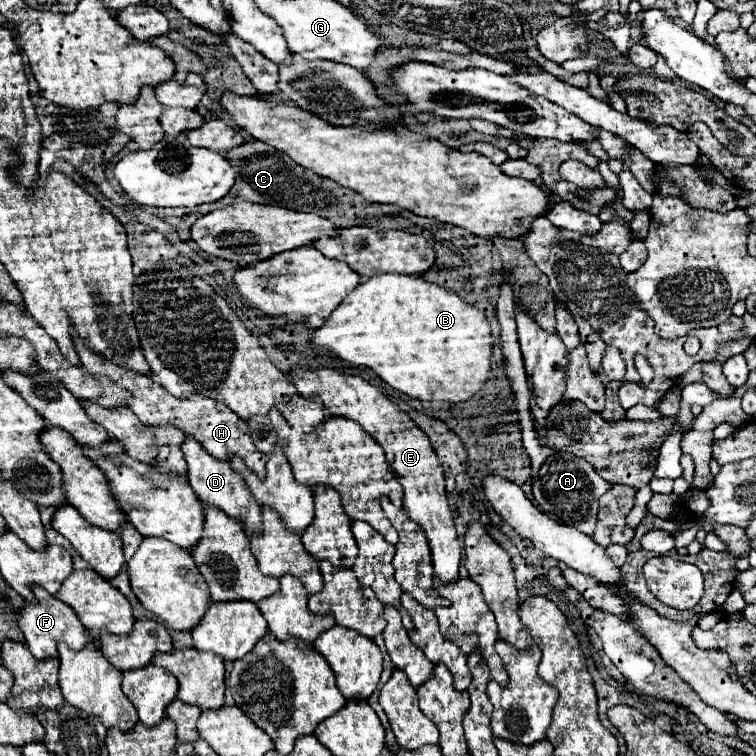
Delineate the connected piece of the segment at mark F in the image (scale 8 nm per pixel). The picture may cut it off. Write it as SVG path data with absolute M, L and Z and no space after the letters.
M37 588L37 600L33 604L25 602L25 608L21 610L21 630L25 634L25 642L31 650L31 654L39 660L43 658L55 658L57 656L57 642L67 642L71 650L81 650L87 646L87 630L77 618L77 614L55 596L49 596L49 592L41 592Z

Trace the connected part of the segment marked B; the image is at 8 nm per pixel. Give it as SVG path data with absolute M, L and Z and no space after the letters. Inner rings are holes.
M379 274L359 284L339 304L329 320L315 330L313 344L333 350L341 360L371 368L389 386L411 398L459 404L473 398L489 380L495 340L485 314L467 304L457 292L431 284L421 276Z

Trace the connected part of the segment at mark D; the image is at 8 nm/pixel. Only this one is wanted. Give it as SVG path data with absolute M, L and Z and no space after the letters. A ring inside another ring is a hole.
M189 434L185 436L181 450L183 450L187 466L189 466L187 478L203 504L213 504L213 506L221 508L227 516L241 520L245 524L247 532L253 532L257 526L261 526L261 506L257 504L257 500L253 500L253 494L249 492L245 480L241 480L241 474L237 474L229 466L227 460L217 460L217 458L209 456L205 452L205 448L201 448L201 444L197 440L193 440L193 436L189 436Z

